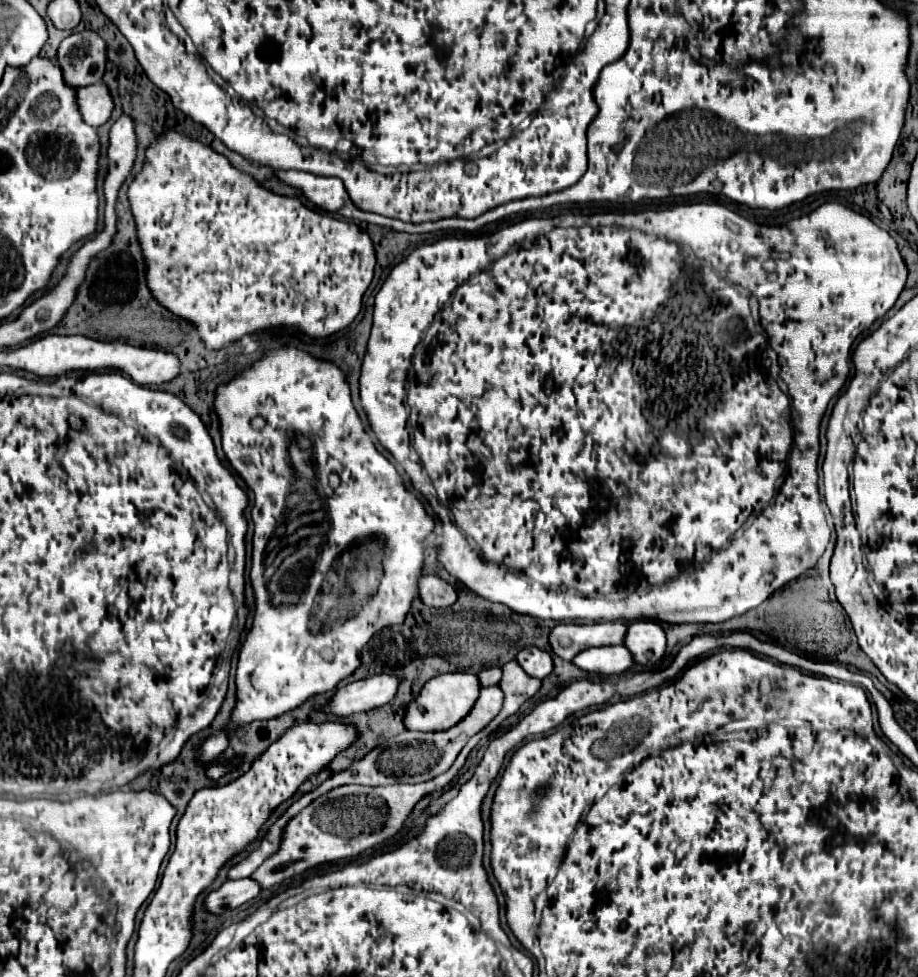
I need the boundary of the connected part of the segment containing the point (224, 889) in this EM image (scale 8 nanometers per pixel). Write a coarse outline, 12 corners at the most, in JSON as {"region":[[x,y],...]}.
{"region":[[252,879],[226,881],[202,905],[220,915],[260,893]]}

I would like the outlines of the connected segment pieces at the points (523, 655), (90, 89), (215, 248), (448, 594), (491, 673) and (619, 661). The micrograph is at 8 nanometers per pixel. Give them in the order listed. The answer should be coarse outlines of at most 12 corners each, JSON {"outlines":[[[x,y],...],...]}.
{"outlines":[[[524,647],[518,665],[536,679],[552,673],[552,659],[538,647]],[[104,83],[80,87],[82,121],[104,125],[114,107]],[[162,133],[128,185],[146,283],[210,351],[346,329],[376,251]],[[436,575],[420,577],[428,607],[450,607],[456,589]],[[498,667],[478,673],[482,687],[498,685],[502,671]],[[622,645],[584,649],[572,663],[612,675],[632,667]]]}

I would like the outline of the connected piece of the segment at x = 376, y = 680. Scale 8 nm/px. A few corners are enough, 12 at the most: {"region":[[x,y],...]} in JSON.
{"region":[[388,675],[340,687],[320,711],[336,717],[386,705],[398,679]]}

